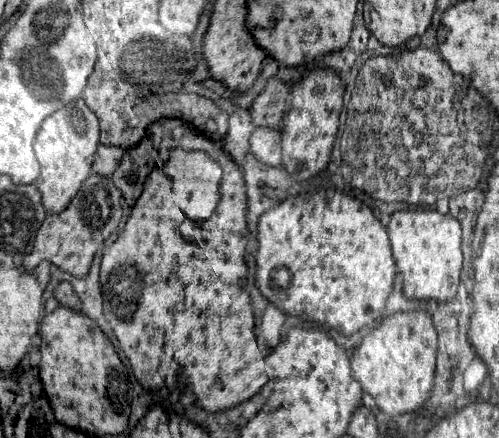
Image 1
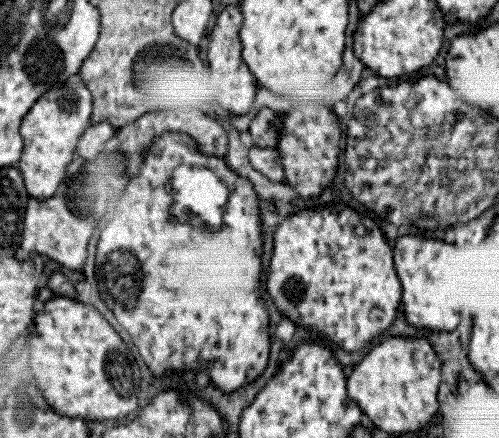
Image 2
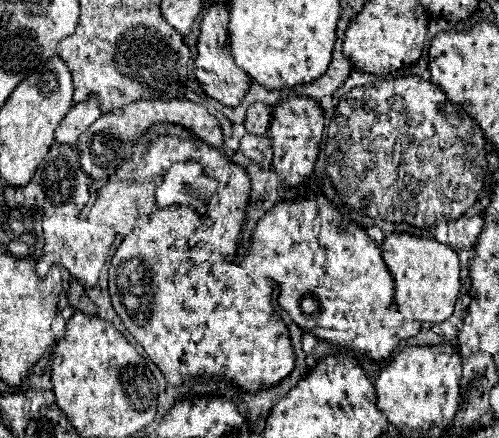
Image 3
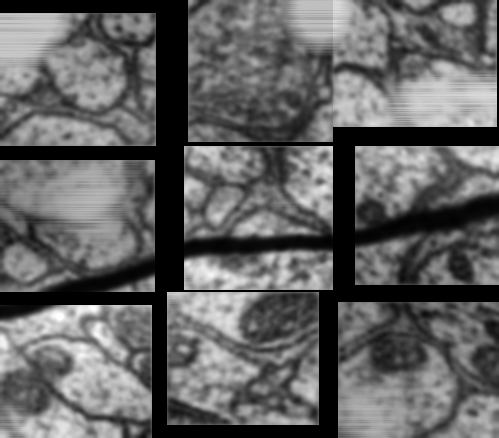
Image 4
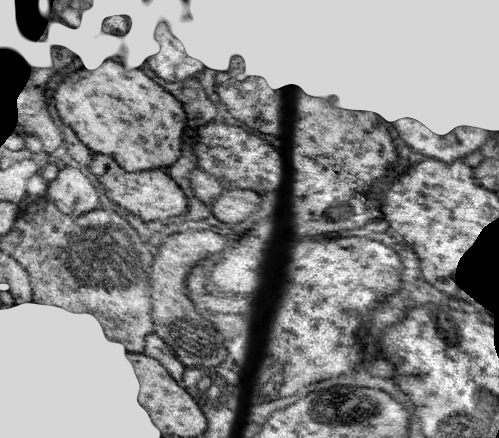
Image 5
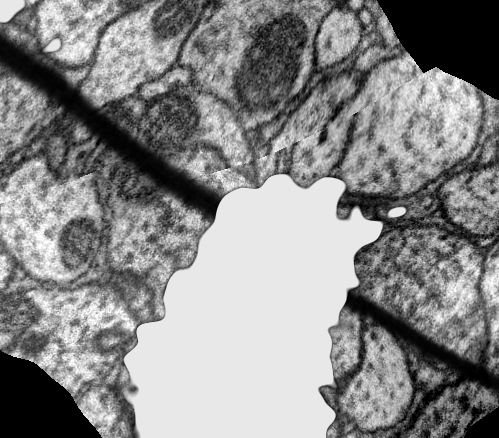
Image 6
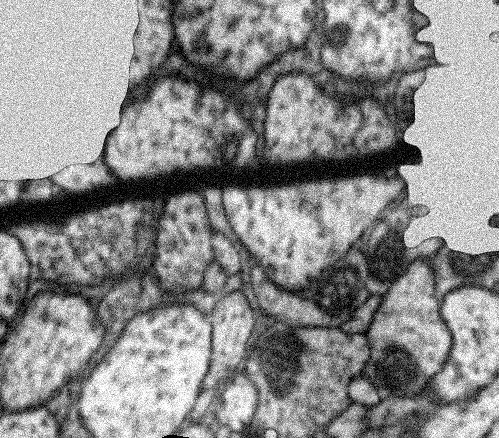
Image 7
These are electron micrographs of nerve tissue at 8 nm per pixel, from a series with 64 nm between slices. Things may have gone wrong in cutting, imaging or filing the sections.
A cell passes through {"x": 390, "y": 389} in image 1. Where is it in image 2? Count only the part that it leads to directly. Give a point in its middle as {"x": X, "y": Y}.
{"x": 395, "y": 388}

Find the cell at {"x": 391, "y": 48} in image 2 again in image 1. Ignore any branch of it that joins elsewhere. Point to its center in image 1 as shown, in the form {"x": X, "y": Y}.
{"x": 403, "y": 2}

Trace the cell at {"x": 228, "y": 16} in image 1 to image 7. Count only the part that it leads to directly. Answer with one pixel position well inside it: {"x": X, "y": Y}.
{"x": 232, "y": 318}

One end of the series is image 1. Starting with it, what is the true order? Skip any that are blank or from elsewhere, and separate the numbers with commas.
1, 2, 3, 4, 5, 6, 7

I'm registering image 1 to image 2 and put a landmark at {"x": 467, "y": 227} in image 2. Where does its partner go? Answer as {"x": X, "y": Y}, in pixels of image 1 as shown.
{"x": 460, "y": 201}

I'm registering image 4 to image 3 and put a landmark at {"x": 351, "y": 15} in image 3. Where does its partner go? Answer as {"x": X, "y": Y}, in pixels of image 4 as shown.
{"x": 61, "y": 104}

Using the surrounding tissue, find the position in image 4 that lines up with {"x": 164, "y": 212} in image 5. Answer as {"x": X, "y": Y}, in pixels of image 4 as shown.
{"x": 122, "y": 257}

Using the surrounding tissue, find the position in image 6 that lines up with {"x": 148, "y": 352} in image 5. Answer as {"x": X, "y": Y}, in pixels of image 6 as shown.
{"x": 174, "y": 70}

